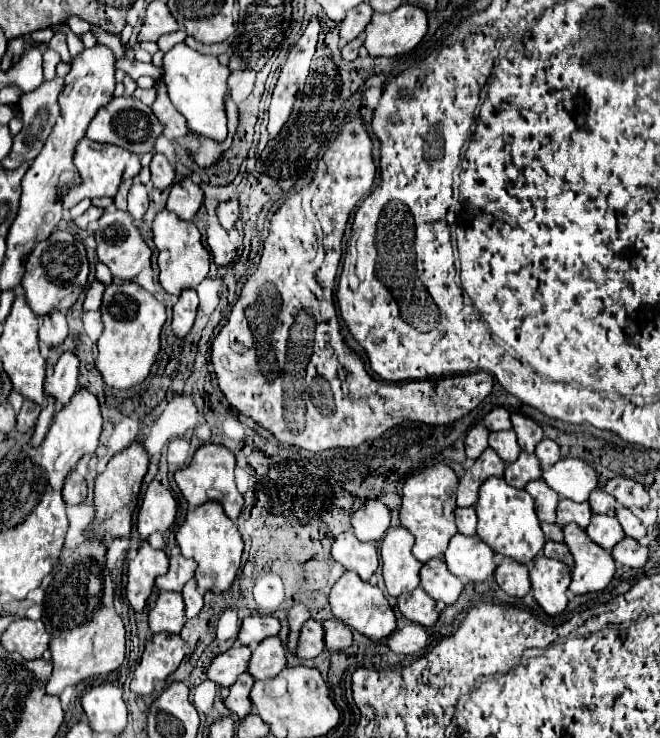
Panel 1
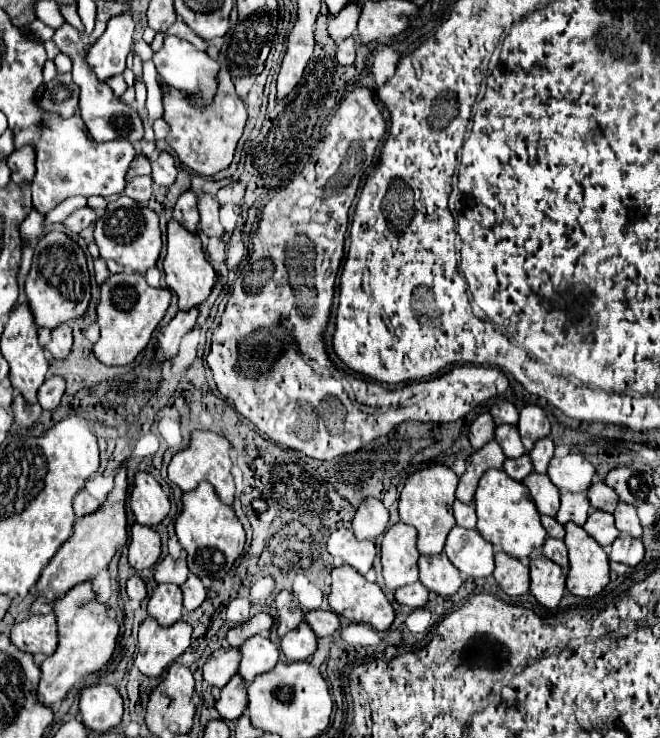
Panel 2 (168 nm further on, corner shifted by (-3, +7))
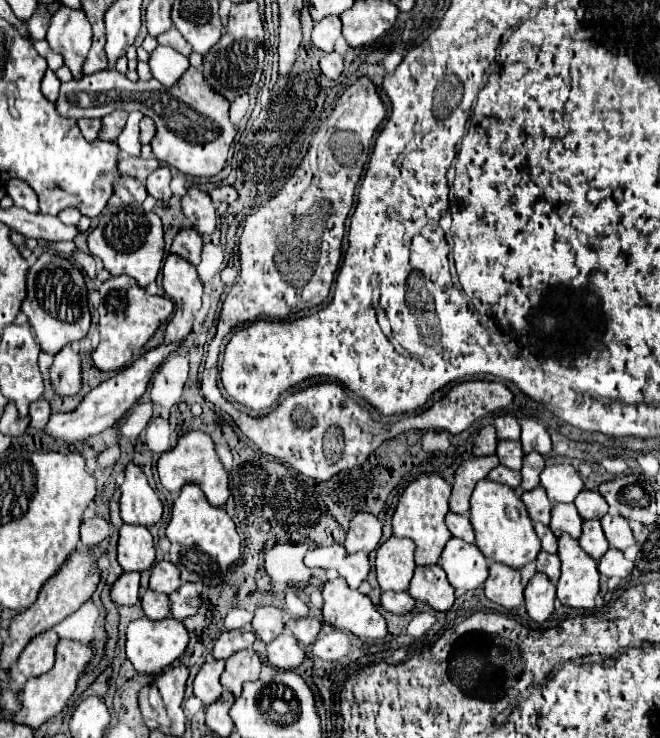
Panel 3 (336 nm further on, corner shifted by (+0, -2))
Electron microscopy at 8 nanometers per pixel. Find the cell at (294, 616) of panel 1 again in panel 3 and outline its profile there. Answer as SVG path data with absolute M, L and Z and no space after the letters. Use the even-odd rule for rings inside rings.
M261 606L255 616L253 616L253 628L255 634L269 644L275 636L279 636L285 630L285 620L283 620L283 610L277 606Z

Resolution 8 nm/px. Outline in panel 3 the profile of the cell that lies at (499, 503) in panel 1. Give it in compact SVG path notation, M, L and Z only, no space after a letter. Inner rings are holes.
M479 480L471 496L471 526L475 530L475 544L487 560L503 562L511 568L523 568L533 562L541 552L539 538L533 530L533 522L521 502L519 494L507 484L493 480Z

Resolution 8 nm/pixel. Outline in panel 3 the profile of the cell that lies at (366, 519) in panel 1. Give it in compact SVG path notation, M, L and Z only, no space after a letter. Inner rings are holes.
M359 512L351 520L351 526L347 530L345 550L349 554L355 554L359 550L369 554L371 550L375 550L379 546L379 540L381 540L381 524L379 524L377 516L371 512Z

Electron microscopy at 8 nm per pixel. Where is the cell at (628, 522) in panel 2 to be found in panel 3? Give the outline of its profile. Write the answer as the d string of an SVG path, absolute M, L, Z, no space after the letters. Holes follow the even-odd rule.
M609 512L607 516L603 516L601 524L603 524L603 532L605 532L611 548L627 550L629 546L635 544L635 538L633 538L633 532L629 528L629 522L623 520L623 516L619 516L617 512Z

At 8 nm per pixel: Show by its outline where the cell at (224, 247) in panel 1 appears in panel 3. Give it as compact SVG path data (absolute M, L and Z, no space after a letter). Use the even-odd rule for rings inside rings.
M191 186L187 190L187 194L181 198L181 206L183 206L183 214L187 216L187 220L193 224L193 228L201 236L215 232L217 212L215 212L213 202L211 202L207 192Z

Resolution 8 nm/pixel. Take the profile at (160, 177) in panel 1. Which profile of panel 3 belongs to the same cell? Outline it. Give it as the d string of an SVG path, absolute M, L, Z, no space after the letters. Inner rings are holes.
M167 166L157 168L153 174L147 178L147 192L157 198L157 200L169 200L171 198L171 188L169 188L171 172Z

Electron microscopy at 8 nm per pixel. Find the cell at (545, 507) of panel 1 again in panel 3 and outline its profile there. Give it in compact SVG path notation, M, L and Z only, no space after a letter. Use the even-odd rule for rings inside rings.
M537 486L535 490L529 490L529 492L523 492L521 494L521 500L523 504L527 506L527 512L529 512L529 518L533 522L541 522L545 526L549 526L549 520L551 520L551 502L547 500L547 494L543 492L543 486Z

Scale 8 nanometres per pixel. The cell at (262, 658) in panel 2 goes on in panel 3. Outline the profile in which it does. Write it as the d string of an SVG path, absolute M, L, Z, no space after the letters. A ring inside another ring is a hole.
M239 650L227 660L225 672L221 674L221 684L239 696L243 682L259 680L261 666L261 658L255 650Z

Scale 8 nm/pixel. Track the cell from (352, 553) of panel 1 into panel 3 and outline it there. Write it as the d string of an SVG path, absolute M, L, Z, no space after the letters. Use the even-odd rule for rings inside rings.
M341 544L323 546L307 552L305 556L307 566L319 566L319 568L335 568L351 588L359 588L359 584L369 574L369 558L365 552L349 554Z

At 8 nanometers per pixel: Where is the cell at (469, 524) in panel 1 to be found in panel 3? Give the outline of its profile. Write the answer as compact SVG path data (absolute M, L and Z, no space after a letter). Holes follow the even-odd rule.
M449 512L447 514L447 518L445 518L445 522L447 522L447 528L451 530L451 534L455 536L455 538L461 538L461 540L465 540L465 542L473 542L475 538L473 538L473 528L471 528L471 522L469 522L469 518L463 514L455 514L455 512Z

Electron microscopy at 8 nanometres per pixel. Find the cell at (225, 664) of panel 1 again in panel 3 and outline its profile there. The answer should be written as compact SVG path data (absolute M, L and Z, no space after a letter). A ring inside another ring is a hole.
M213 660L213 662L205 662L203 668L199 670L199 674L195 676L193 688L195 688L195 696L201 698L201 702L205 706L213 704L215 700L219 700L223 686L219 682L221 674L223 674L225 662L223 660Z

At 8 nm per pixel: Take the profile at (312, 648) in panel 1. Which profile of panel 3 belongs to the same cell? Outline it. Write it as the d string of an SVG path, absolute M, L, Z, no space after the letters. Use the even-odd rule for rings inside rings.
M285 632L267 644L267 660L277 670L295 670L305 660L305 648Z

